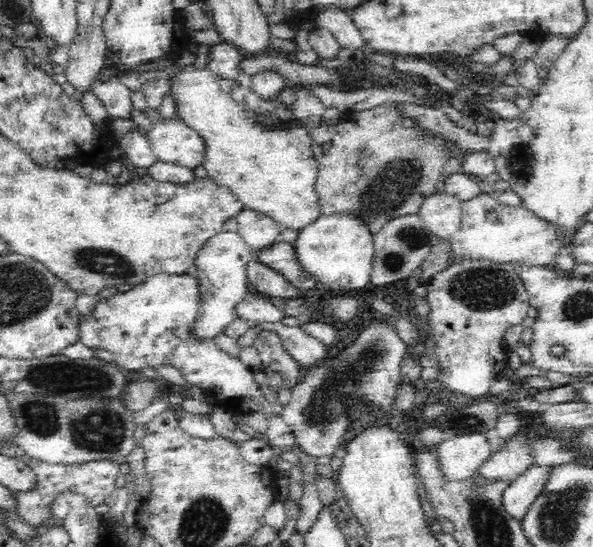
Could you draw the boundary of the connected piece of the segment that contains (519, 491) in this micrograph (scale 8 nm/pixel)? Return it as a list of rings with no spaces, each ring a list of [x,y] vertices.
[[[533,464],[527,467],[514,481],[509,482],[507,490],[503,493],[505,509],[511,516],[522,520],[537,500],[541,490],[545,490],[545,484],[547,484],[553,468],[553,465],[541,467]]]

